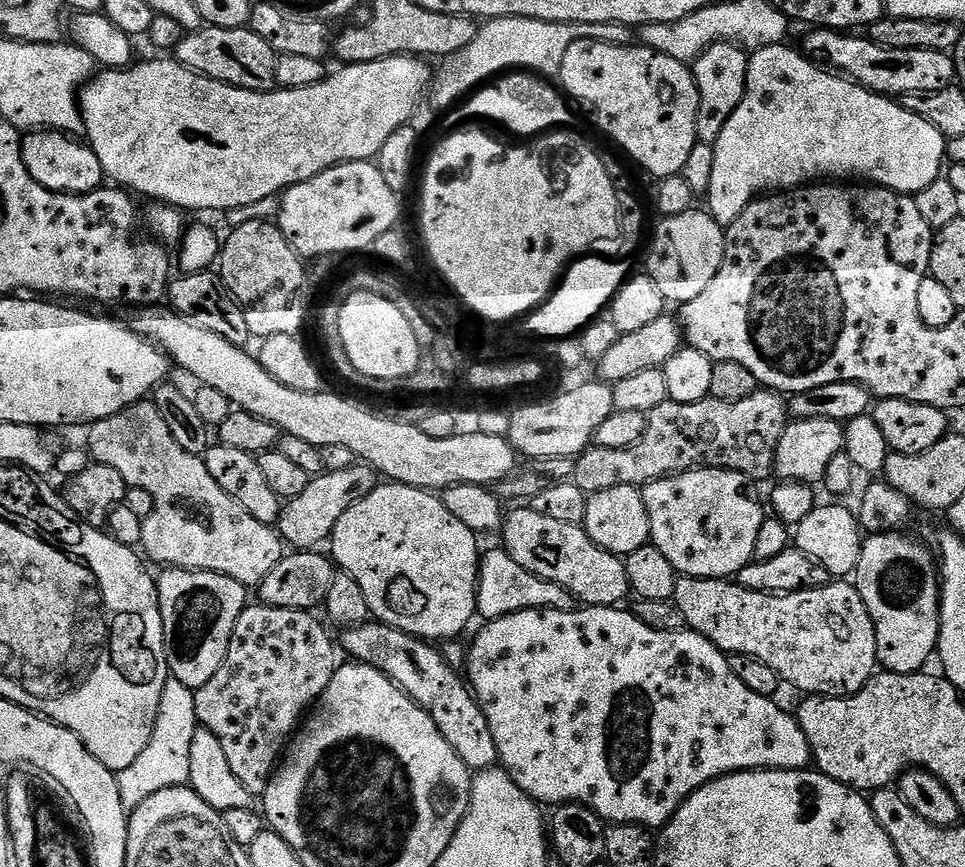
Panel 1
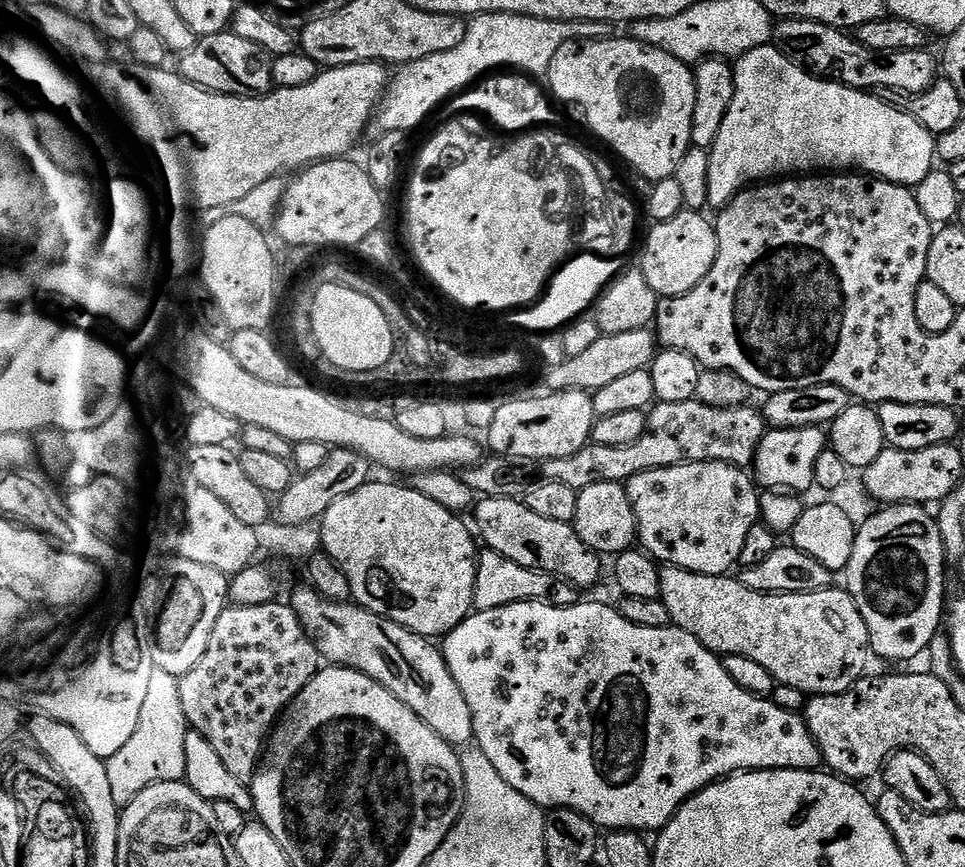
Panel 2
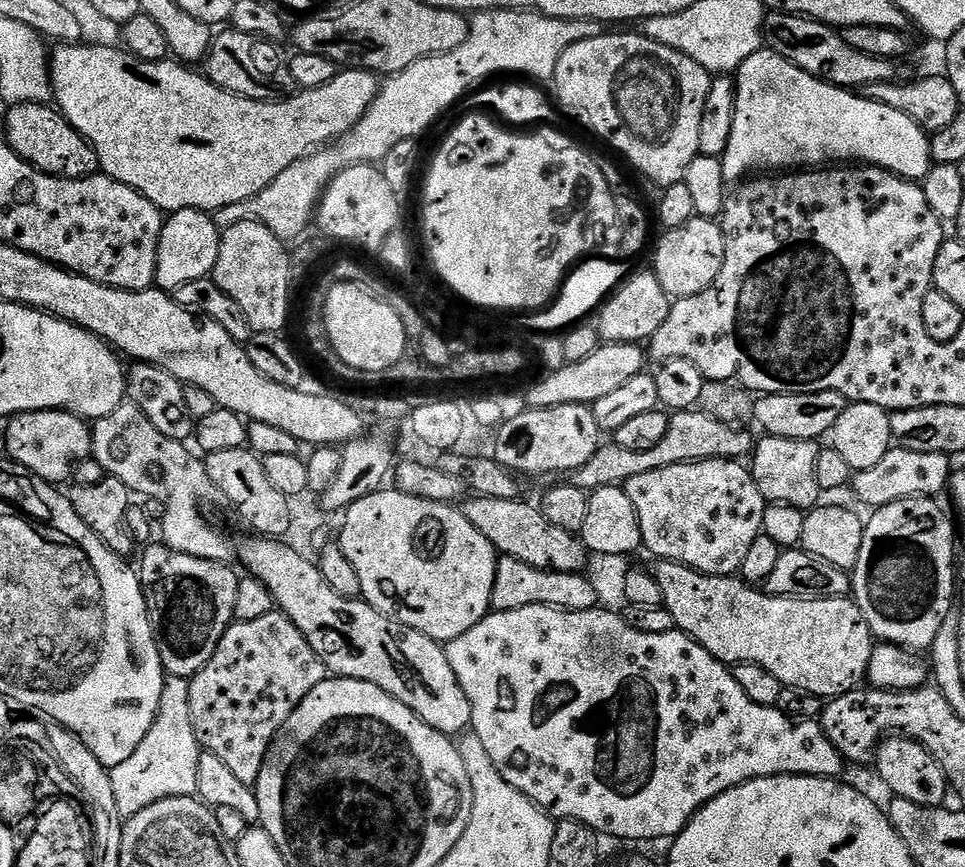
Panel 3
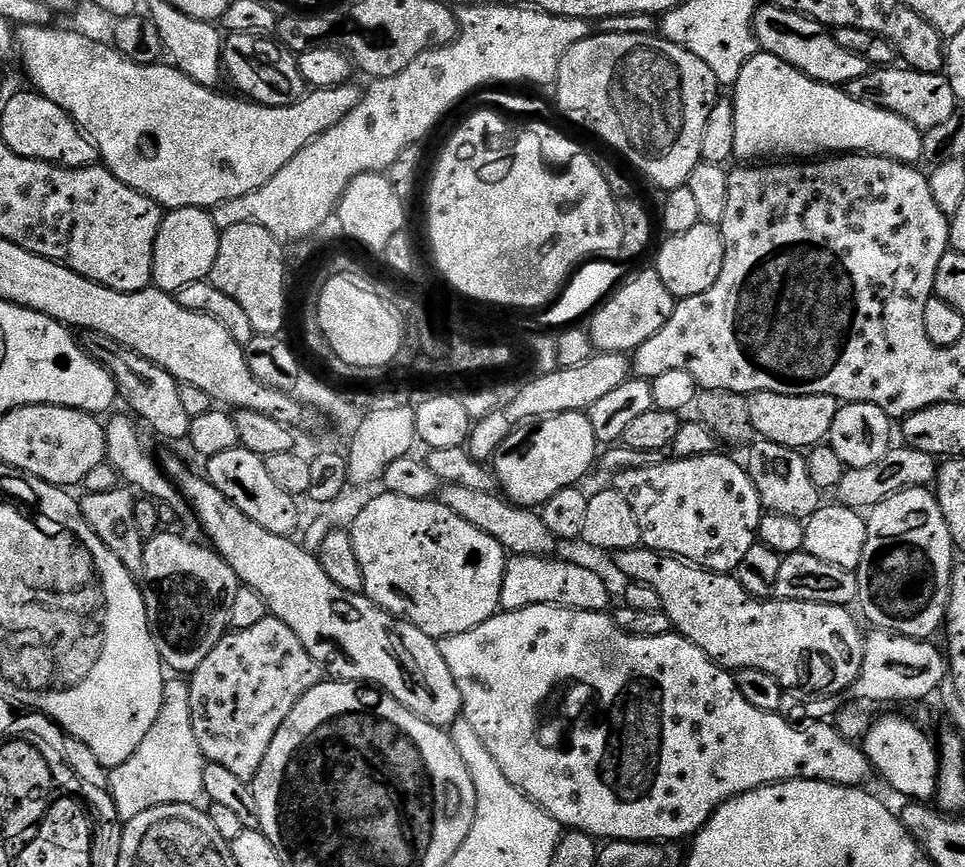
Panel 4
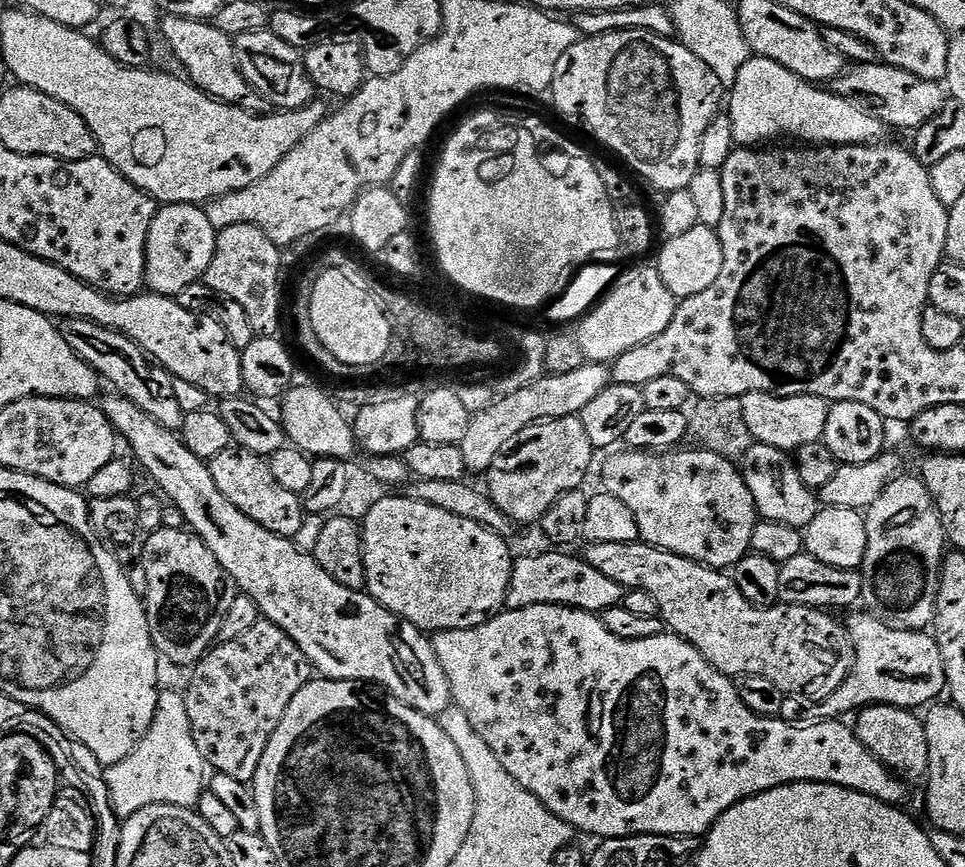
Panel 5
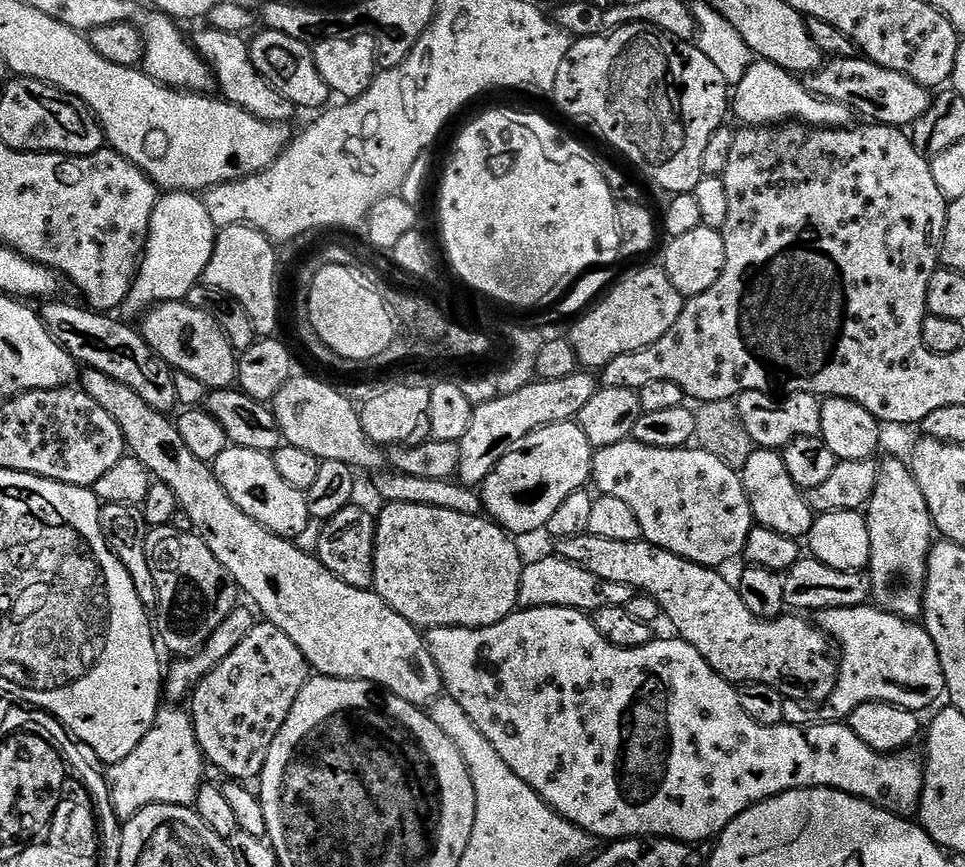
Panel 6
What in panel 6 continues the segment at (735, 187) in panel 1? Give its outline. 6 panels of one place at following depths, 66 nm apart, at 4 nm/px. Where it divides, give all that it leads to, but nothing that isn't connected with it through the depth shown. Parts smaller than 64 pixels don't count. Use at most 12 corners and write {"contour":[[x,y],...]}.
{"contour":[[757,59],[734,86],[744,126],[851,125],[793,73]]}

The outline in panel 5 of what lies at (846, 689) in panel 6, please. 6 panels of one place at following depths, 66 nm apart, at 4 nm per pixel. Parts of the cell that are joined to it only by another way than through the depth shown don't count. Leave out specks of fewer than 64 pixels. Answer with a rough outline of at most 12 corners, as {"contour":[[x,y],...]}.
{"contour":[[846,620],[852,673],[803,719],[870,704],[920,710],[946,688],[935,635]]}

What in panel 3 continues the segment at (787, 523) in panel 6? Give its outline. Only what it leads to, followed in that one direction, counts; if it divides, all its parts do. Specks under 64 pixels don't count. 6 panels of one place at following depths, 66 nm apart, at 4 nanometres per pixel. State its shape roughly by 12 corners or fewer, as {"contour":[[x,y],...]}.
{"contour":[[761,435],[750,471],[768,504],[817,507],[815,440]]}

